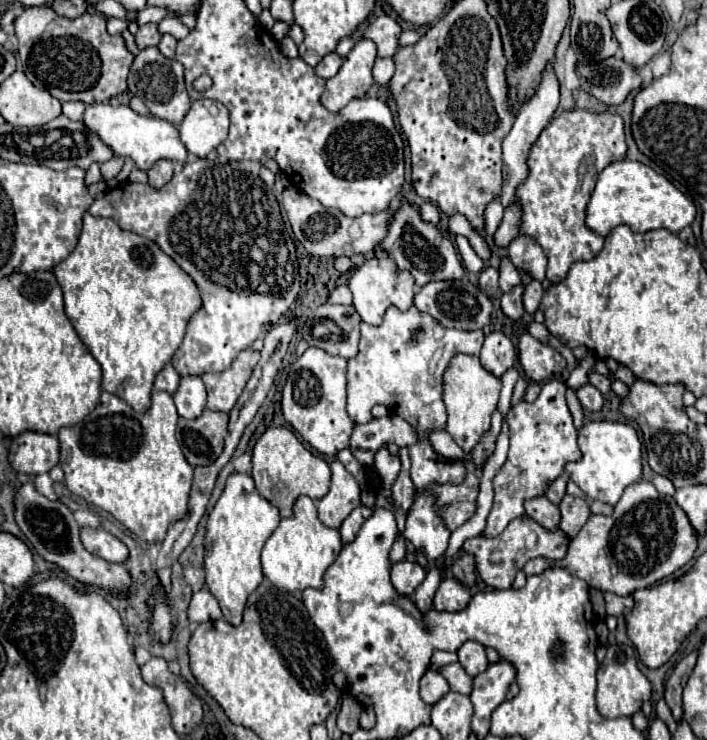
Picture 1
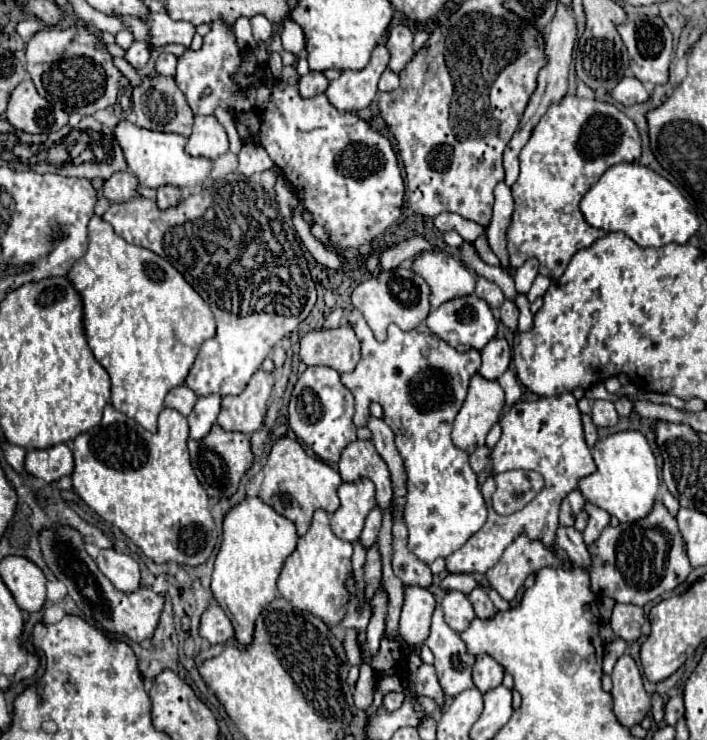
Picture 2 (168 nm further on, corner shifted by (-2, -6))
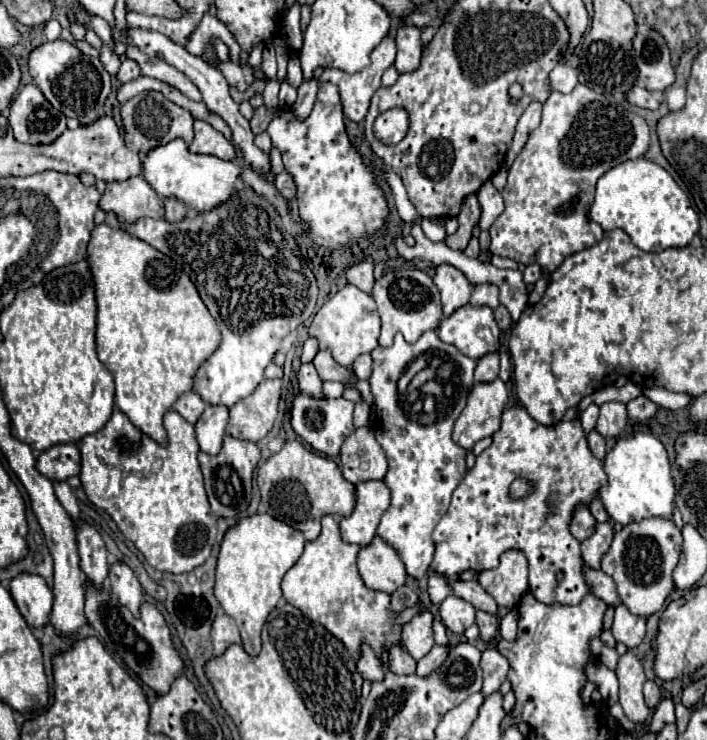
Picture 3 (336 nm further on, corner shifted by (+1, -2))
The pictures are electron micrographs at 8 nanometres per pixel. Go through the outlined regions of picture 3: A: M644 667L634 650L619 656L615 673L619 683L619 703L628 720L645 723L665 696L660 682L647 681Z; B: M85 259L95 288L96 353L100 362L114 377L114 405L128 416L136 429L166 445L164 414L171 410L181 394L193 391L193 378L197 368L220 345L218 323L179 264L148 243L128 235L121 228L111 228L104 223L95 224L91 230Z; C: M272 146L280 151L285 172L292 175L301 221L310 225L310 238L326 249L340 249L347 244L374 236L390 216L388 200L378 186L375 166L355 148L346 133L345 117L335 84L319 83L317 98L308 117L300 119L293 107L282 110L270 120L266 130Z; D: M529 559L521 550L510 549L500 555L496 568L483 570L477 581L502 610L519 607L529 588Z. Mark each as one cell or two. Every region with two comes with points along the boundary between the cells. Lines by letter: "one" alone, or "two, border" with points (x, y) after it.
A: two, border (646, 680), (642, 686), (642, 694), (645, 705), (651, 712)
B: one
C: one
D: one

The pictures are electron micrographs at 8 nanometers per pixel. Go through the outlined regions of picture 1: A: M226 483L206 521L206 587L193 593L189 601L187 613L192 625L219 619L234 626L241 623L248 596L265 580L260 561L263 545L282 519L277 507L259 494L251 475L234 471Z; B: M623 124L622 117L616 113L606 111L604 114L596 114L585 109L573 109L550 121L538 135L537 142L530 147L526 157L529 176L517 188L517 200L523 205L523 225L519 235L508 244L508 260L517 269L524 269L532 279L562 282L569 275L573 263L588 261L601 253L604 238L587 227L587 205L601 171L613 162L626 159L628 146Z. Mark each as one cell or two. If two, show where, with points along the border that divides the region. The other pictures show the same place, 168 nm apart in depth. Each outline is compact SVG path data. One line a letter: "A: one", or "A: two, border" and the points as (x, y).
A: two, border (205, 588), (215, 598), (223, 618)
B: two, border (520, 233), (531, 236), (540, 246), (546, 260), (546, 278)

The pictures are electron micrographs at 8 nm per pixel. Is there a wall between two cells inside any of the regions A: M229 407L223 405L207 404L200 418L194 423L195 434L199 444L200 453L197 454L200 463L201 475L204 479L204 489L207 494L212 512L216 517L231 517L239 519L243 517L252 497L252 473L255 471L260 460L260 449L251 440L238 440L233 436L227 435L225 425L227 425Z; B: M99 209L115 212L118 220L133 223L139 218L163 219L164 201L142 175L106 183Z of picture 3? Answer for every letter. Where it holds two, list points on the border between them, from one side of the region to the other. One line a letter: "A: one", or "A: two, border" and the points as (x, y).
A: two, border (226, 435), (223, 437), (219, 449), (214, 454), (201, 451)
B: one

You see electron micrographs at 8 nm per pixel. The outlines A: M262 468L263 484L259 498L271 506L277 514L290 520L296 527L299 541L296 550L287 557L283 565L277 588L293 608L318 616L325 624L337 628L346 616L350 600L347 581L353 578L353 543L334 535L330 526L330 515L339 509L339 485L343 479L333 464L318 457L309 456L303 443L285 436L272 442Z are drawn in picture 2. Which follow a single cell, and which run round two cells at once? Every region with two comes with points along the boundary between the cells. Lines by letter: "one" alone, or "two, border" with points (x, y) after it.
A: two, border (330, 514), (323, 509), (317, 509), (311, 517), (307, 531), (299, 537)

